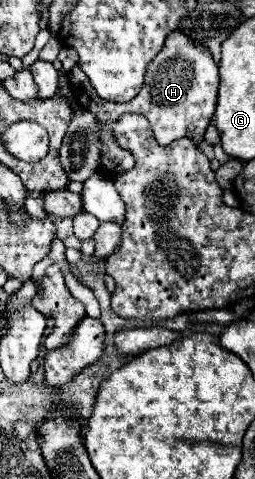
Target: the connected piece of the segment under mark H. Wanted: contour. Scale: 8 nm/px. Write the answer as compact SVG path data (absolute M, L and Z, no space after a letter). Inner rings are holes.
M180 29L172 31L162 47L162 51L156 55L156 59L148 65L146 81L142 91L136 95L134 101L128 103L108 103L100 99L90 83L90 79L80 71L80 67L74 67L70 71L70 87L74 91L74 97L78 103L90 111L96 113L98 121L102 123L102 159L99 172L108 176L124 173L134 165L134 157L130 151L124 151L114 135L112 135L112 123L124 115L124 113L138 113L144 115L150 121L150 127L154 131L154 137L160 145L168 145L180 137L190 137L194 143L200 143L204 139L204 131L210 123L210 117L216 109L216 95L218 95L218 65L214 63L210 51L206 45L196 43L192 37L184 35Z

